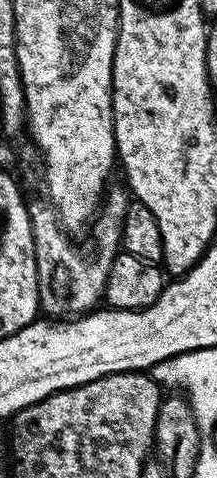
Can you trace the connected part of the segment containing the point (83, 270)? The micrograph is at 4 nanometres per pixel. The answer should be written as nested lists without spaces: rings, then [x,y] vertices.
[[[110,188],[104,195],[104,201],[92,223],[95,254],[91,258],[81,254],[70,243],[71,235],[58,221],[58,215],[54,213],[54,207],[49,201],[29,203],[34,251],[38,261],[38,300],[43,315],[81,316],[91,313],[103,301],[110,265],[120,250],[124,212],[131,204],[127,191],[122,190]]]

